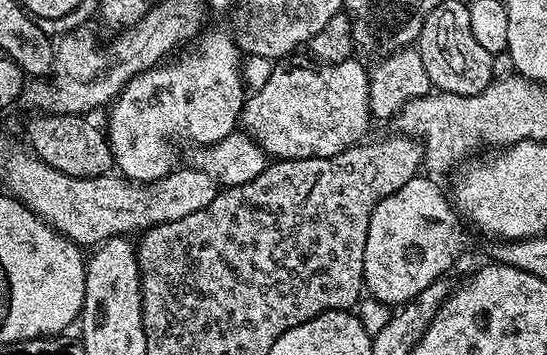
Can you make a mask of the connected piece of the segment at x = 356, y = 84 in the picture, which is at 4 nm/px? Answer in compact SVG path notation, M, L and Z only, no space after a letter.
M285 57L271 64L272 72L260 91L247 96L239 126L264 148L273 160L334 157L357 146L373 122L370 107L369 68L353 57L341 63L317 65Z

